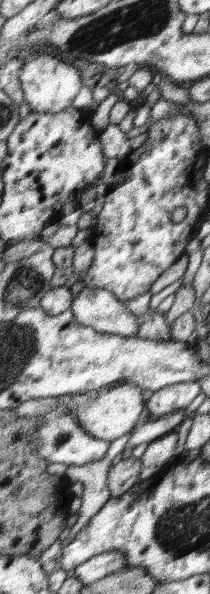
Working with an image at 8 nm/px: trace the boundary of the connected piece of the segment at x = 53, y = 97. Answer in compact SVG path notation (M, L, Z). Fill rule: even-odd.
M39 51L25 61L18 79L24 93L24 100L31 107L31 112L59 113L70 107L75 95L81 89L81 75L73 63L63 63L53 57L53 51Z

